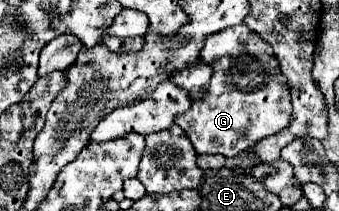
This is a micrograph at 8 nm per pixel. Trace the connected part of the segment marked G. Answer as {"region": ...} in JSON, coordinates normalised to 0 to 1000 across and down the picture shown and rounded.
{"region":[[[729,118],[676,128],[605,185],[593,289],[622,308],[628,365],[605,441],[563,479],[558,526],[516,555],[581,725],[693,744],[764,659],[823,630],[858,564],[858,450],[823,346],[823,299],[794,204],[740,156]]]}

